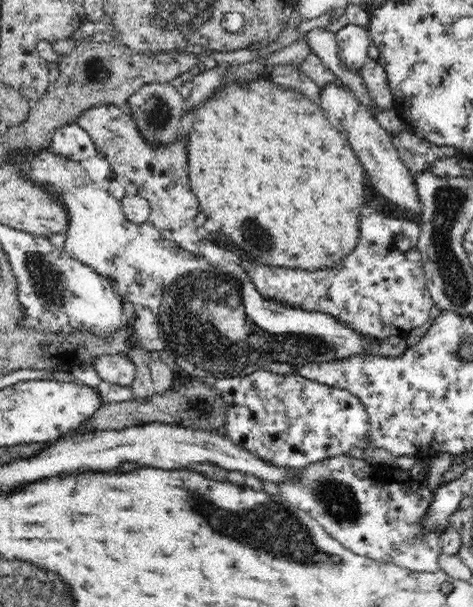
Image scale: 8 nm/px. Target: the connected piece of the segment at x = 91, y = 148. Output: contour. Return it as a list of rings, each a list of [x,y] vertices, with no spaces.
[[[77,123],[59,128],[52,141],[52,152],[71,158],[74,162],[91,158],[98,151],[91,135]]]

